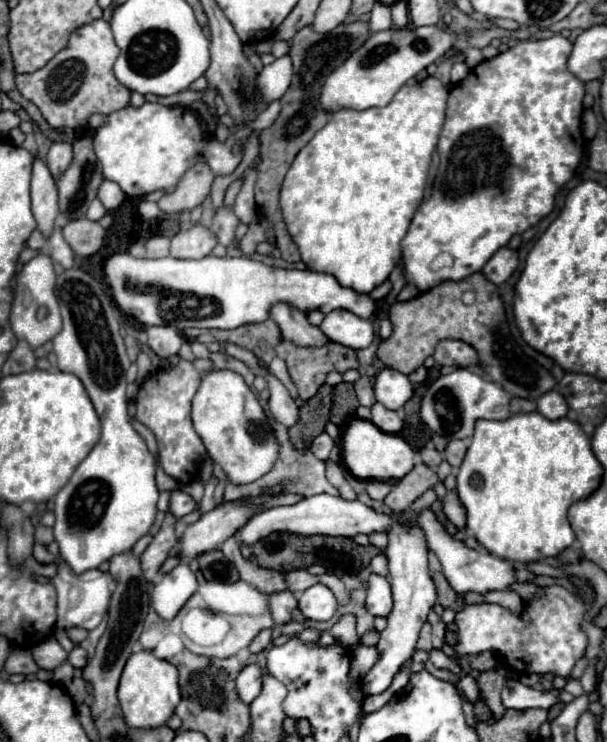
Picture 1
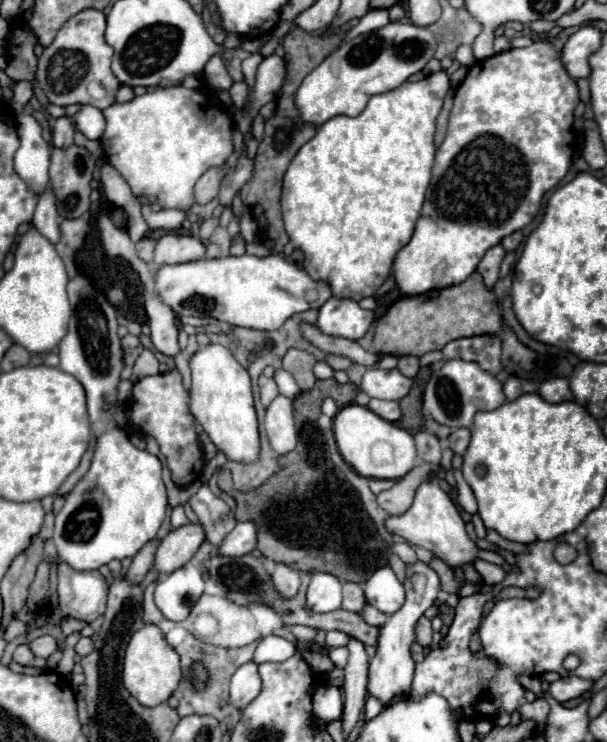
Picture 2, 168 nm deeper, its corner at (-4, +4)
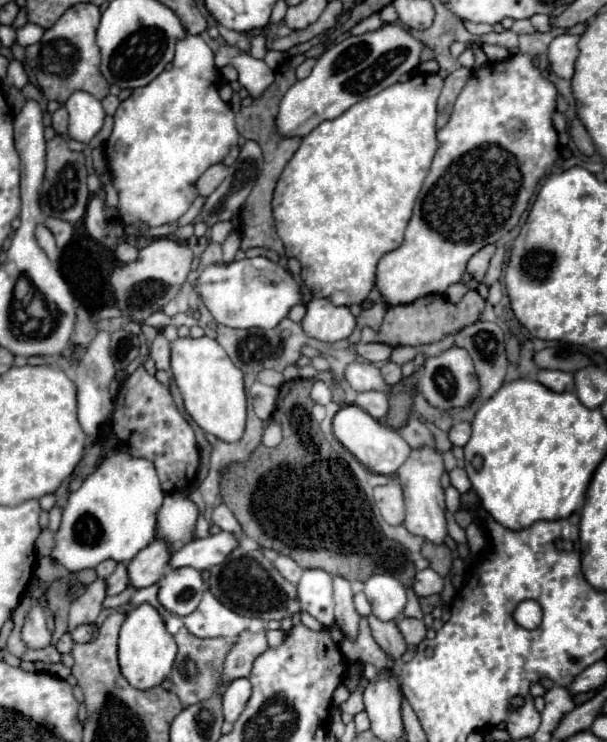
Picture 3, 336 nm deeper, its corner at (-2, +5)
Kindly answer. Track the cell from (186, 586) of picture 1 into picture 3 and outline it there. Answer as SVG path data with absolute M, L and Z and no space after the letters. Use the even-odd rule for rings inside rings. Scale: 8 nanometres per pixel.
M193 567L169 569L165 583L159 587L159 603L175 615L189 615L197 609L203 595L201 573Z

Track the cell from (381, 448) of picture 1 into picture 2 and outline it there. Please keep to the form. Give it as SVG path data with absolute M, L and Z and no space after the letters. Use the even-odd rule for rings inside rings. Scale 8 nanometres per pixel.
M349 404L343 410L339 410L337 416L333 418L333 432L335 432L337 446L341 450L341 456L361 476L397 480L397 478L403 478L417 462L413 436L407 430L395 426L393 422L379 418L367 406Z

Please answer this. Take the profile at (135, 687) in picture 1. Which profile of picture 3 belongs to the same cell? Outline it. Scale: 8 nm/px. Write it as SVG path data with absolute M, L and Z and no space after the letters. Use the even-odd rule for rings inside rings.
M145 603L127 613L127 619L121 625L121 633L119 633L119 667L121 667L123 677L133 687L137 687L141 691L159 687L169 677L175 655L177 655L175 639L167 633L165 623L159 617L155 607Z

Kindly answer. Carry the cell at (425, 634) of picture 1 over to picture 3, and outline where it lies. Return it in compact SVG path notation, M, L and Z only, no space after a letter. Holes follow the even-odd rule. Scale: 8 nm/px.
M405 617L405 619L399 623L399 629L401 629L401 633L403 633L403 637L405 637L405 641L407 641L409 645L419 645L419 643L427 637L427 629L425 629L423 621L419 621L419 619L409 619L409 617Z

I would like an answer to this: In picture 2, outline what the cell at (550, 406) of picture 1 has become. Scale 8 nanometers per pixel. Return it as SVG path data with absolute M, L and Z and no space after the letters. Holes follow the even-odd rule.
M551 378L551 380L541 382L539 394L541 394L545 400L551 400L553 404L573 398L573 392L571 392L571 388L569 388L569 380L567 380L567 378Z

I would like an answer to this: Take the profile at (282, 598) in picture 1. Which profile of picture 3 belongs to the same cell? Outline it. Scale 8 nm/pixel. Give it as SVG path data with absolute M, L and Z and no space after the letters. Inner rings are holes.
M279 555L279 557L273 561L273 565L277 567L277 571L279 571L289 583L293 583L293 585L299 583L299 579L301 579L301 575L303 575L303 569L301 569L291 557Z

